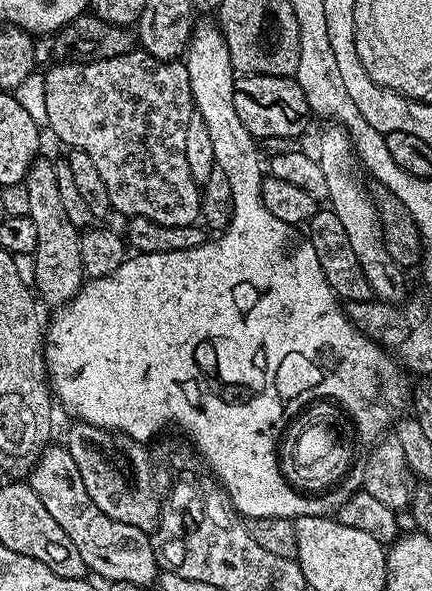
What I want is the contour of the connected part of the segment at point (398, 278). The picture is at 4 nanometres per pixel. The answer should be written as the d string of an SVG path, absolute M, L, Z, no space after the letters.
M329 122L321 132L321 152L319 159L323 175L327 177L328 207L339 218L343 230L347 230L347 239L351 241L351 250L355 250L355 258L359 258L359 266L363 266L363 274L367 274L367 282L371 286L374 297L386 304L400 304L406 299L409 284L405 281L406 269L399 267L395 258L387 254L387 246L383 242L381 219L373 201L370 189L365 188L363 165L353 149L353 139L346 128L336 122Z

